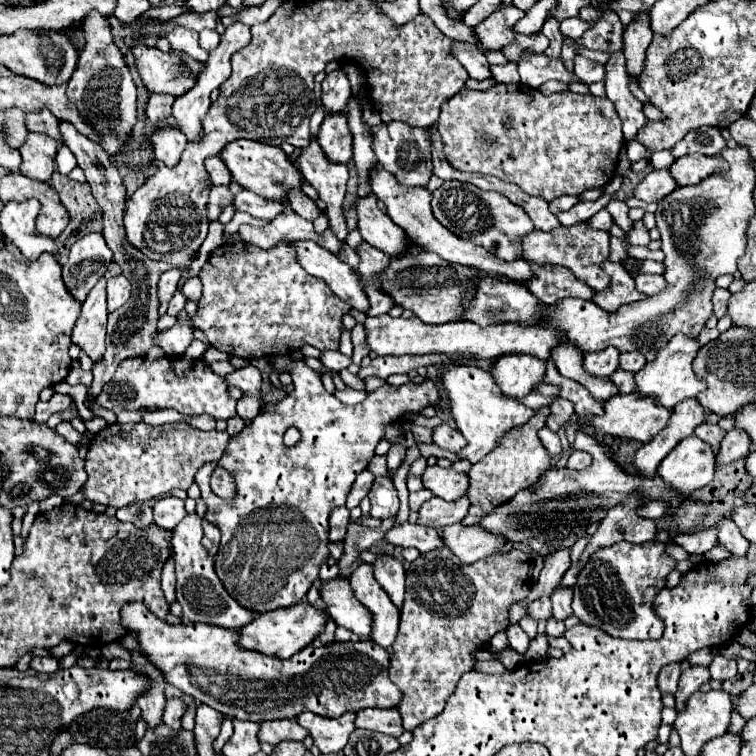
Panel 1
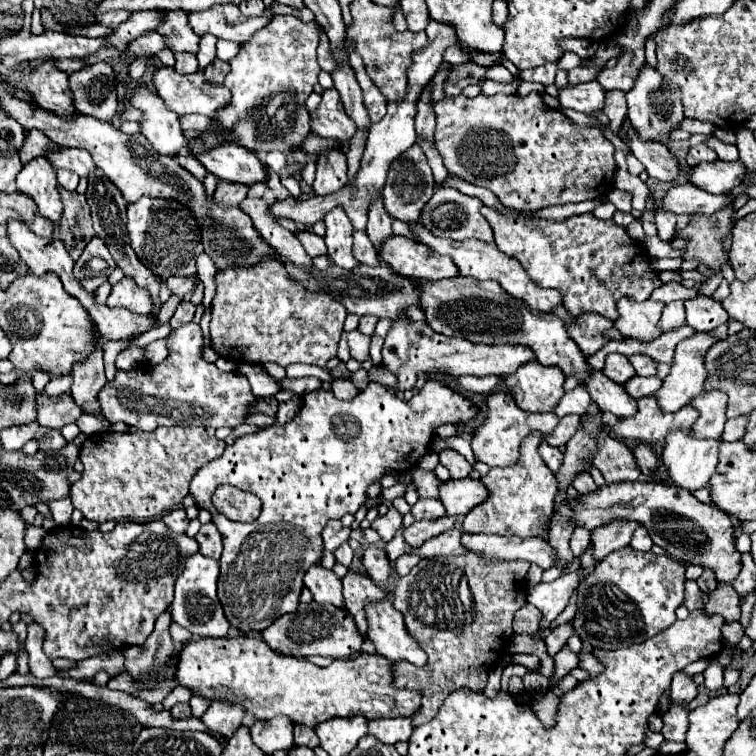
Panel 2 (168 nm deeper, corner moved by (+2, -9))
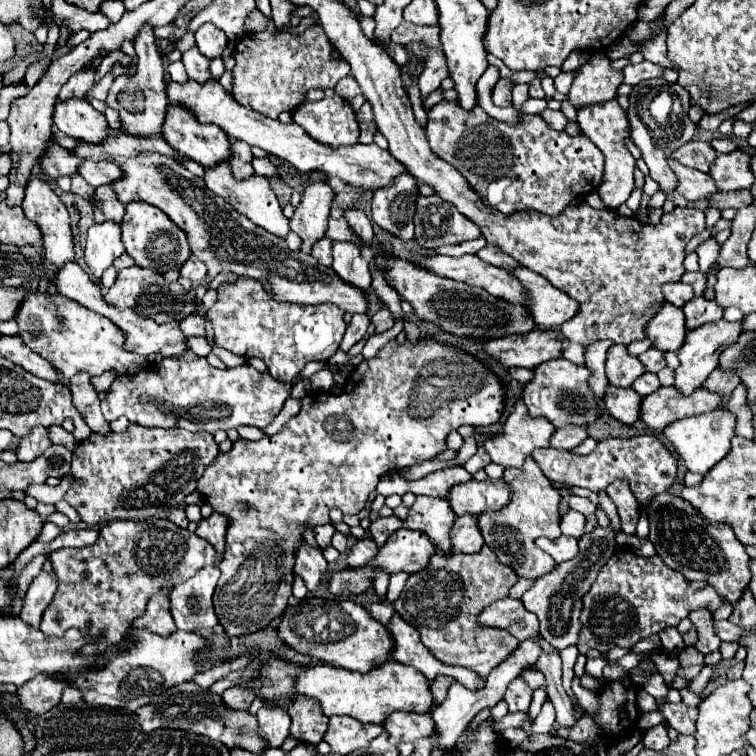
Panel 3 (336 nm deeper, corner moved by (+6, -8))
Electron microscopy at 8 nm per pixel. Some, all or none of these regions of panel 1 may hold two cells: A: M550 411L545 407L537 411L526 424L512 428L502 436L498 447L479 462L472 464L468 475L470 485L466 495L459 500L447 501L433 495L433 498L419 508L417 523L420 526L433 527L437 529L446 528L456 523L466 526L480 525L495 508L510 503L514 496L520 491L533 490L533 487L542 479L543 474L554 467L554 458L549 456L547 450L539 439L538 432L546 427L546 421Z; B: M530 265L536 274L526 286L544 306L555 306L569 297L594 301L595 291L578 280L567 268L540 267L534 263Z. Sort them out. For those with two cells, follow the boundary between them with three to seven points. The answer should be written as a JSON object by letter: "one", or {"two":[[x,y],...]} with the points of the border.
{"A":{"two":[[466,494],[469,506],[462,517],[462,522]]},"B":"one"}

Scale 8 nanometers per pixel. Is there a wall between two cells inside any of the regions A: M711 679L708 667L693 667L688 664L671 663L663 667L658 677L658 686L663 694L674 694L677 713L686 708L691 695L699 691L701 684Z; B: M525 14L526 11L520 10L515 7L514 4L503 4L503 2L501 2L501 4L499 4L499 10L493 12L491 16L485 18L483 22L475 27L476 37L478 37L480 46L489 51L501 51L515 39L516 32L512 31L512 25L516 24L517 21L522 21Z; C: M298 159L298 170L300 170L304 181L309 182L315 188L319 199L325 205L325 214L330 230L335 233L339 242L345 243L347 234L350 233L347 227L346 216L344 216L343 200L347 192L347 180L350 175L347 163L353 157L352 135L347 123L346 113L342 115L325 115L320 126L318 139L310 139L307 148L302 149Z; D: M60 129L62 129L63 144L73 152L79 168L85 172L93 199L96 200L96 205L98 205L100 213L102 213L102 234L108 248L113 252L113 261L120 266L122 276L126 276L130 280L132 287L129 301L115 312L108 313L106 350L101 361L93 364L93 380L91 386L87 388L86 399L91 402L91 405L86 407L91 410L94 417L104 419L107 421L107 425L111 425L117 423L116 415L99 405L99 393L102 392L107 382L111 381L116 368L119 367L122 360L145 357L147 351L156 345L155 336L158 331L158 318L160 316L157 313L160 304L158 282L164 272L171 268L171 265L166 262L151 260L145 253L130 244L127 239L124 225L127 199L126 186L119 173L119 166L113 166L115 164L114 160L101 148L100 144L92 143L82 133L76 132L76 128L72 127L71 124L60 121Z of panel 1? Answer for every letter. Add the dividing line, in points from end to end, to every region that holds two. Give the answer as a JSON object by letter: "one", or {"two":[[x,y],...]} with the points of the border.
{"A":{"two":[[683,665],[679,679],[674,693]]},"B":"one","C":{"two":[[316,139],[329,162],[344,163],[346,165]]},"D":"one"}

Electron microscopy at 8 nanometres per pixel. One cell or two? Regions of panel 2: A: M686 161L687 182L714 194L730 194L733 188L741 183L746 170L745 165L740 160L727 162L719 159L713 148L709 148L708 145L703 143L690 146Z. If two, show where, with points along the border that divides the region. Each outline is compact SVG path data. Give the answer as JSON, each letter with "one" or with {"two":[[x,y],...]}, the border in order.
{"A":{"two":[[718,158],[702,162],[687,166]]}}

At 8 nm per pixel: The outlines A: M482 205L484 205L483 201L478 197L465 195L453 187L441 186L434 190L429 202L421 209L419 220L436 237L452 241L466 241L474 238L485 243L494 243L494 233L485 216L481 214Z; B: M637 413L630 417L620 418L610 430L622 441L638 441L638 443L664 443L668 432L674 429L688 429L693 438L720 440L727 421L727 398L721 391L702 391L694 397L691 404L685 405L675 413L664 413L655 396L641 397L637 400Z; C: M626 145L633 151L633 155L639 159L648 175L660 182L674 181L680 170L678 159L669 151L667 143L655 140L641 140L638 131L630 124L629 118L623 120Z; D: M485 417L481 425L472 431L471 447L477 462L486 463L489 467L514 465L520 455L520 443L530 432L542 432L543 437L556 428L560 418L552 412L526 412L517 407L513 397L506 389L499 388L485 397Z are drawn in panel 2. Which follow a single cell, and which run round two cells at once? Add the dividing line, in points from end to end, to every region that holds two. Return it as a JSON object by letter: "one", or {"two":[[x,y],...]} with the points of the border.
{"A":"one","B":{"two":[[691,403],[697,411],[697,418],[690,427]]},"C":"one","D":"one"}

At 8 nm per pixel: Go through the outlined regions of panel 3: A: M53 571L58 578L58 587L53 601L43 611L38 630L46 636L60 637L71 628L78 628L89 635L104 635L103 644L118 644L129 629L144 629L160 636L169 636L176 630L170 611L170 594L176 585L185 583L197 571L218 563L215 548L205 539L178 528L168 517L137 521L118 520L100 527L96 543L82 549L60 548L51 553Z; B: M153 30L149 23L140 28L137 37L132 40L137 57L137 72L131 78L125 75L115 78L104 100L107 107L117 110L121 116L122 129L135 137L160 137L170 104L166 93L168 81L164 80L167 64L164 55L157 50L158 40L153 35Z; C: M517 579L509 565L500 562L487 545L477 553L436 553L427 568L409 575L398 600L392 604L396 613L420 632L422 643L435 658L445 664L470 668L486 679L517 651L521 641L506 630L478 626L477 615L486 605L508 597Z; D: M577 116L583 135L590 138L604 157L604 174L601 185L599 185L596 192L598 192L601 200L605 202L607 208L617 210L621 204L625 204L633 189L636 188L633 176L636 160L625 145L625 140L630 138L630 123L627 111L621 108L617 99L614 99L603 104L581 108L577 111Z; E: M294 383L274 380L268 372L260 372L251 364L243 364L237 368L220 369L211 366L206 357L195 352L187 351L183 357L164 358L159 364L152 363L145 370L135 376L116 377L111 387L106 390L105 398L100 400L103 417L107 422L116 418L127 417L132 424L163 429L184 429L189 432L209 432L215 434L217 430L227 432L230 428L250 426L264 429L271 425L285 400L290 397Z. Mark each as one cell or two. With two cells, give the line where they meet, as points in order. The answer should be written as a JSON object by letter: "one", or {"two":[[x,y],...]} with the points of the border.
{"A":{"two":[[175,585],[167,582],[154,594],[147,601],[143,614],[131,623],[130,628]]},"B":"one","C":"one","D":"one","E":"one"}

